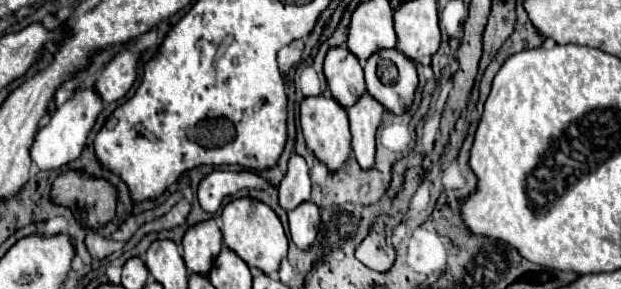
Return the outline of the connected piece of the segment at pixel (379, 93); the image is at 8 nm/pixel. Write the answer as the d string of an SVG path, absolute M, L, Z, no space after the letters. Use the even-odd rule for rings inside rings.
M396 48L370 56L370 60L366 60L366 64L364 64L364 80L366 80L368 94L392 114L404 114L414 102L414 92L418 88L416 66L410 64L410 60L406 60L406 56L402 56L402 52L398 52ZM378 58L386 58L396 64L396 68L398 68L396 84L386 86L380 82L380 78L376 76Z

